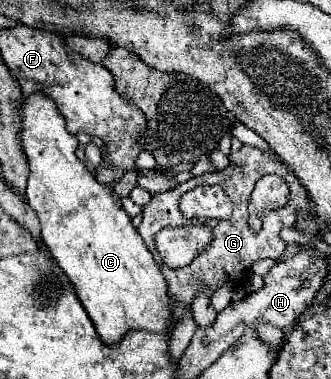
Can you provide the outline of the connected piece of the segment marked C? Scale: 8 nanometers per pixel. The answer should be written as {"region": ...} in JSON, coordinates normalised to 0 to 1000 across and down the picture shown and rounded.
{"region":[[[100,243],[57,259],[51,301],[63,311],[57,375],[63,396],[88,427],[82,470],[82,538],[106,554],[124,586],[124,623],[136,649],[154,665],[154,681],[215,739],[227,776],[257,807],[269,839],[281,844],[299,887],[317,908],[347,908],[390,871],[456,871],[505,876],[505,850],[517,850],[505,744],[486,728],[462,670],[444,660],[414,602],[396,591],[396,575],[366,549],[366,533],[341,522],[341,501],[287,475],[263,438],[227,412],[239,385],[233,364],[202,348],[196,311],[178,301],[166,269],[130,243]]]}

